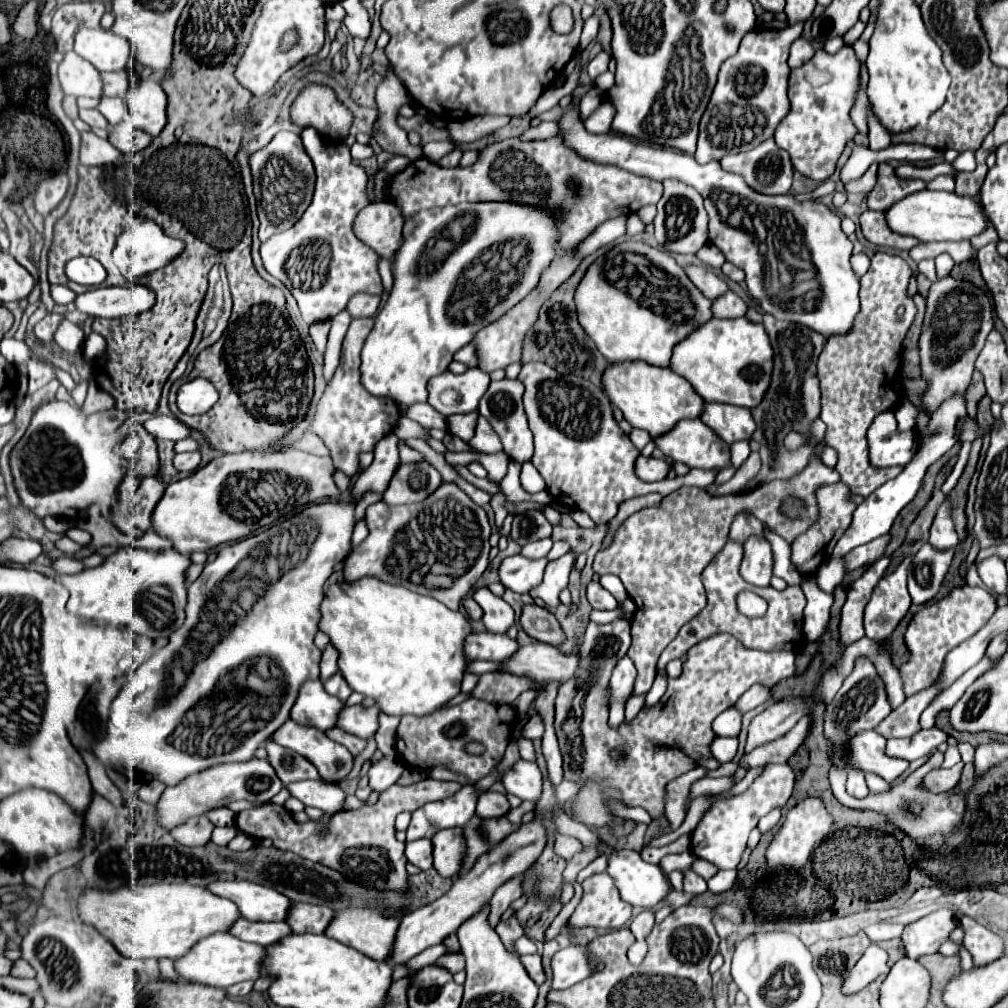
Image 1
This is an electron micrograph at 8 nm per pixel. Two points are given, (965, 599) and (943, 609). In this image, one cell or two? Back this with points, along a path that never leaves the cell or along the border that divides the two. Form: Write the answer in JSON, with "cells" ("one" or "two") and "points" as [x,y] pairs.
{"cells":"one","points":[[954,600]]}

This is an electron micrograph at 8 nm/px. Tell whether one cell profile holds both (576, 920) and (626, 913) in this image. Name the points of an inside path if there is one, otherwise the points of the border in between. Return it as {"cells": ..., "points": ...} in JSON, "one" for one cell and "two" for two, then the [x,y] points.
{"cells":"one","points":[[606,910]]}

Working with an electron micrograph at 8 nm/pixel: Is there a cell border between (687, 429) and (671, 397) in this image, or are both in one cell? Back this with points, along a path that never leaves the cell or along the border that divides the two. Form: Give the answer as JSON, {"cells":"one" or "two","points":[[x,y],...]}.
{"cells":"two","points":[[652,440],[671,431],[672,428],[676,427],[676,424],[680,423],[680,420],[699,418]]}

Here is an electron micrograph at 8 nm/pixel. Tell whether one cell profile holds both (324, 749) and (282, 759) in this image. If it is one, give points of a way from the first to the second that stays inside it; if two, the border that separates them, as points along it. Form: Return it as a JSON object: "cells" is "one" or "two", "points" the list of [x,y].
{"cells":"two","points":[[269,739],[275,741],[281,747],[289,748],[289,751],[297,752],[297,755],[305,756],[309,763],[316,766],[321,779]]}

